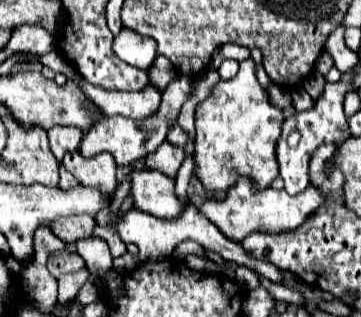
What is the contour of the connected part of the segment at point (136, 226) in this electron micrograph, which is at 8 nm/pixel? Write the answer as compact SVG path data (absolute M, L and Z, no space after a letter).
M191 203L187 205L185 213L179 215L175 221L157 221L157 217L149 217L147 213L137 213L137 209L129 209L129 213L127 213L123 219L117 219L117 217L115 217L115 221L109 223L109 205L107 205L95 219L97 219L97 223L99 223L101 227L109 227L109 225L115 227L125 243L135 243L135 245L139 247L139 261L143 261L143 263L169 259L177 243L181 243L181 241L185 241L185 239L193 239L193 241L197 241L199 245L203 245L203 247L207 247L207 249L219 253L225 261L231 261L231 263L249 267L251 271L259 273L261 277L269 279L271 283L283 285L283 271L281 271L281 269L277 269L277 267L275 267L273 263L269 263L269 261L255 259L255 257L249 255L239 243L229 241L227 237L221 237L221 233L217 233L217 227L215 227L195 205L191 205Z

